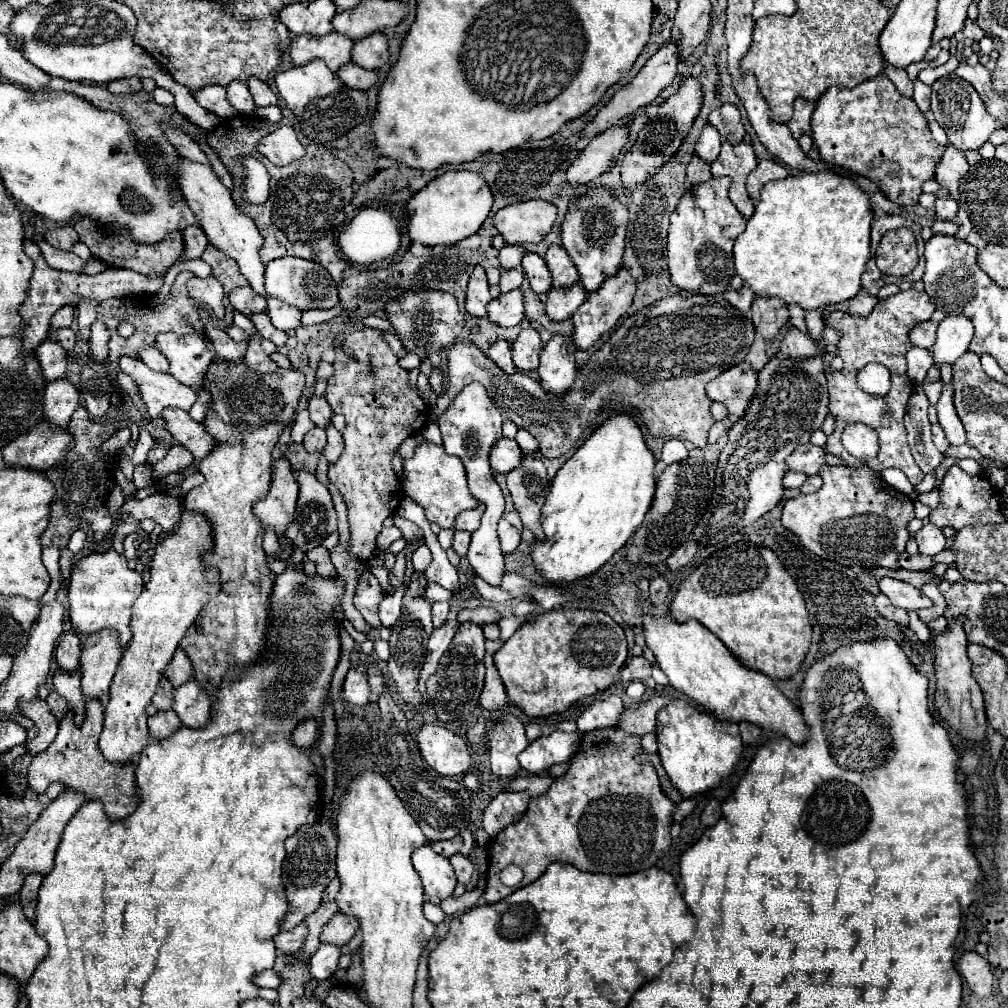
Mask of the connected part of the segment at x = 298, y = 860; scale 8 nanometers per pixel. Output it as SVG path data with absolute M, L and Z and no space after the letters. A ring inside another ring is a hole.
M326 820L308 824L300 828L296 834L292 834L290 838L286 838L286 860L282 866L284 870L282 884L288 900L288 914L280 922L280 930L294 928L320 906L324 888L336 876L336 842L338 840L334 834L334 826L328 824Z

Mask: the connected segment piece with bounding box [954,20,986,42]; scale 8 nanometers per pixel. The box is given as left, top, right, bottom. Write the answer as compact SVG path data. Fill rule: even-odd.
M966 20L966 24L964 24L964 28L954 36L958 42L962 42L962 40L972 40L972 42L980 42L982 38L984 38L986 34L980 30L980 26L976 24L976 22L972 22L972 20Z

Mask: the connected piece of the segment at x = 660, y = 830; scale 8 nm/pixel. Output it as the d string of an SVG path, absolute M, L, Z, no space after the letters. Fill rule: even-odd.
M620 728L592 730L582 736L568 772L556 778L544 796L530 800L522 820L504 828L490 842L486 902L494 904L518 888L532 884L552 862L566 862L582 872L612 876L656 866L670 848L670 826L676 804L664 796L654 766L634 760L638 752L642 752L640 738ZM508 864L524 870L522 882L514 888L500 882L500 872Z

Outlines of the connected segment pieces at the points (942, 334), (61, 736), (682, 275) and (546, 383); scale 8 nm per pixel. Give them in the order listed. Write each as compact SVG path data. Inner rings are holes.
M946 316L938 324L936 342L928 348L934 358L934 366L954 364L964 352L968 352L968 344L972 340L972 322L966 316Z
M90 700L86 706L86 720L82 726L76 726L72 722L72 710L64 714L60 720L60 730L56 740L40 754L34 756L30 768L28 768L28 784L32 790L42 794L50 782L62 780L66 782L66 788L72 790L82 790L88 800L100 798L104 802L104 812L116 820L124 818L134 812L138 806L138 786L136 786L136 766L134 764L112 764L108 762L100 748L98 748L98 738L100 738L100 728L102 728L102 704L100 700Z
M708 180L690 188L670 216L668 232L668 270L670 280L684 292L718 294L724 292L736 274L732 268L732 246L736 236L746 228L746 220L736 212L728 198L730 180Z
M554 334L542 348L540 352L540 382L544 390L562 394L566 392L574 378L576 378L576 360L574 360L574 350L576 344L572 344L572 336L562 336Z

